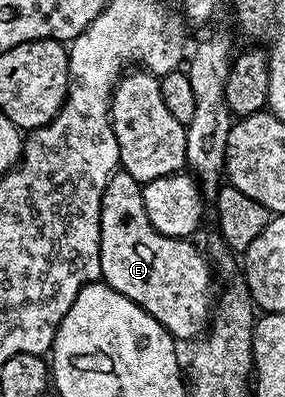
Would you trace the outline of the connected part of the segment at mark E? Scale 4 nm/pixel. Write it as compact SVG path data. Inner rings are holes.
M123 169L116 170L110 181L106 181L100 210L100 274L103 282L109 287L130 297L130 301L146 309L146 313L157 319L171 333L173 339L195 340L205 334L214 311L212 271L208 268L203 253L192 244L192 241L166 237L158 233L154 225L150 225L150 217L146 217L146 205L142 201L143 192L141 183Z

